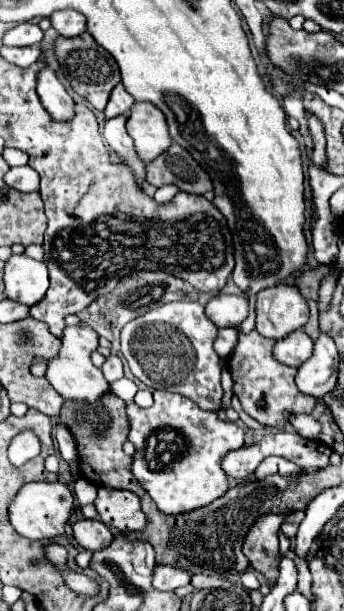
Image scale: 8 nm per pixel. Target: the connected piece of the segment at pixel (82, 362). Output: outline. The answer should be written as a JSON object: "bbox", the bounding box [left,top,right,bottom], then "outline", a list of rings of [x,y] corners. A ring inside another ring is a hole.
{"bbox":[47,323,111,437],"outline":[[[79,323],[75,327],[65,327],[63,347],[59,351],[59,357],[49,363],[47,379],[51,381],[51,385],[59,391],[59,395],[63,399],[69,399],[69,401],[75,401],[75,403],[83,403],[83,405],[89,405],[89,407],[97,409],[99,425],[97,425],[95,431],[101,437],[105,433],[105,429],[109,427],[109,423],[111,423],[111,415],[109,415],[109,411],[105,411],[105,407],[101,403],[101,397],[109,391],[109,383],[105,381],[101,369],[97,369],[91,363],[91,353],[97,349],[97,345],[99,345],[99,335],[87,323]]]}

